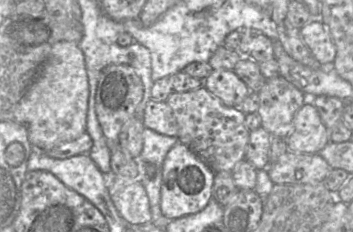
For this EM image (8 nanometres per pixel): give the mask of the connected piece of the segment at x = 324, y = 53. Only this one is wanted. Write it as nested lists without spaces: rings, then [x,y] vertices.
[[[310,20],[300,29],[300,35],[321,67],[332,67],[336,56],[335,45],[321,20]]]

